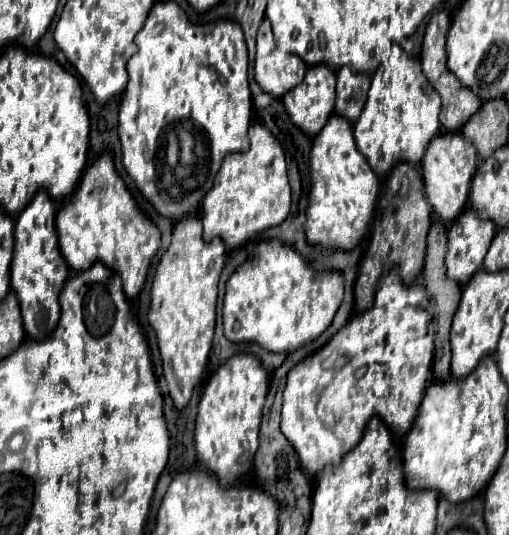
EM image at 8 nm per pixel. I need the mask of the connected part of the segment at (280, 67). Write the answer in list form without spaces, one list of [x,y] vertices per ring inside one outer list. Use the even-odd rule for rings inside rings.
[[[264,19],[258,29],[254,73],[258,85],[272,97],[282,97],[294,85],[300,85],[306,73],[306,63],[300,57],[278,51],[268,19]]]

